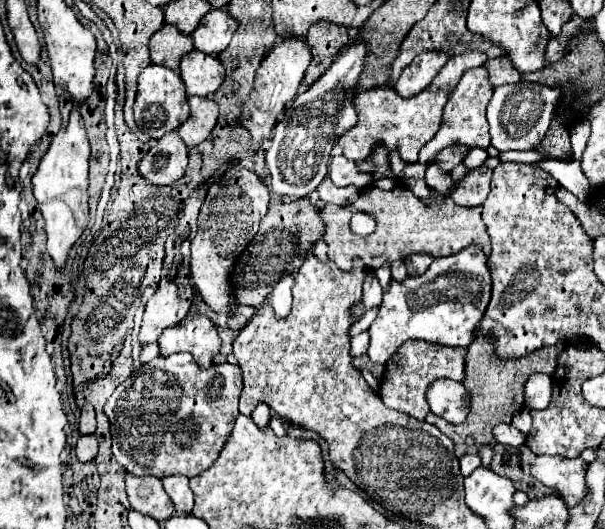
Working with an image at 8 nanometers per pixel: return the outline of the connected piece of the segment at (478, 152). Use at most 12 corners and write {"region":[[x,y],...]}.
{"region":[[473,149],[465,157],[465,167],[481,167],[487,151]]}

